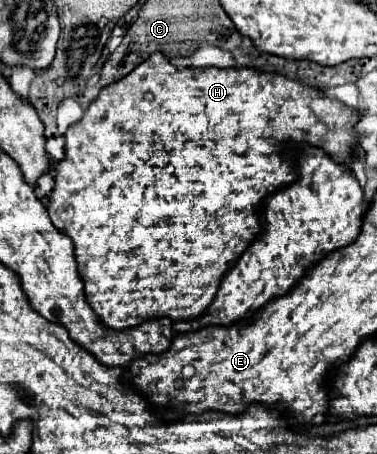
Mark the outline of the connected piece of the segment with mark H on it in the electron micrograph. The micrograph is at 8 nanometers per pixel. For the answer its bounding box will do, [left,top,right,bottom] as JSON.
[47,52,359,330]

